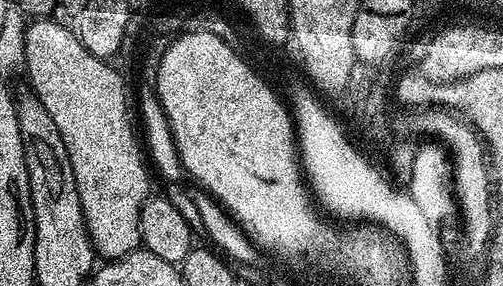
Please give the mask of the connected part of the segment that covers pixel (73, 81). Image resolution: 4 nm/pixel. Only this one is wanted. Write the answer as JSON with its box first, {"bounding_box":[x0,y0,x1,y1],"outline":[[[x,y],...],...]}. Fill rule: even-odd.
{"bounding_box":[22,16,152,260],"outline":[[[47,16],[29,23],[31,26],[27,28],[26,39],[22,42],[22,50],[26,53],[26,74],[30,77],[31,88],[34,89],[31,90],[33,97],[38,98],[40,104],[44,104],[44,112],[48,112],[48,116],[52,116],[52,121],[54,121],[56,129],[60,132],[60,140],[64,140],[64,148],[68,152],[68,160],[72,164],[72,176],[76,176],[76,188],[80,196],[80,206],[84,212],[86,227],[90,233],[90,242],[94,245],[95,255],[102,260],[123,258],[124,255],[139,249],[142,240],[140,212],[144,208],[147,198],[151,197],[152,194],[152,190],[150,190],[150,174],[146,171],[148,158],[144,153],[144,146],[140,141],[139,135],[137,134],[138,138],[134,135],[134,122],[130,119],[130,102],[126,99],[126,82],[110,67],[111,63],[107,59],[92,56],[92,52],[88,52],[88,48],[84,48],[84,44],[78,39],[77,33],[71,27],[69,30],[68,27],[61,26],[58,22],[53,22],[54,20],[53,17]]]}

